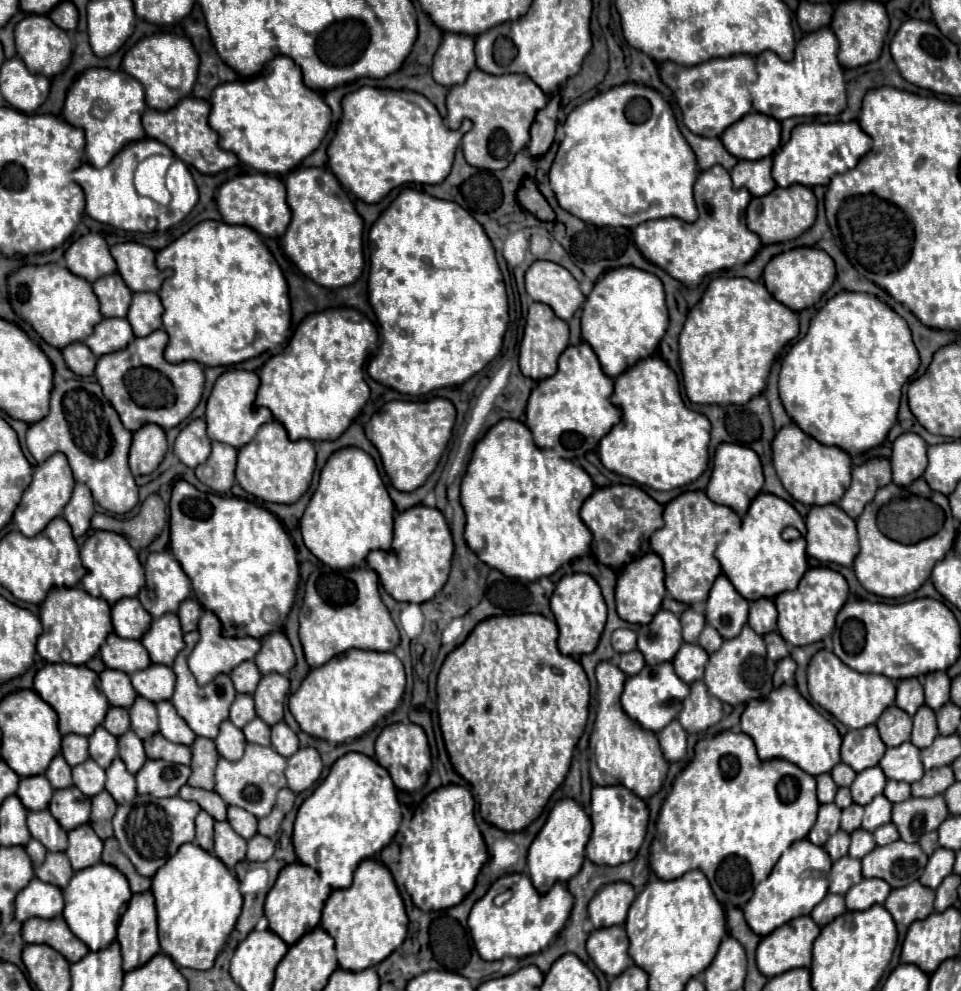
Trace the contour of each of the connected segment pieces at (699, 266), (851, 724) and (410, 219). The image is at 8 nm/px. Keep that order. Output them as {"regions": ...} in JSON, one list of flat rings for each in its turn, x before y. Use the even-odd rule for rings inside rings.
{"regions":[[[712,166,700,172,694,184,694,200,700,212,696,222,684,222,680,218,648,220,634,228,634,242,646,260,664,268,684,286,696,286,706,274,746,264,762,246,760,238,744,224,744,208,750,198,746,188,736,190,732,186,726,168]],[[818,650,808,664,808,690,816,704,828,710,848,728,864,728,876,724,880,714,894,704,896,682,882,674,860,674,848,668,834,652]],[[406,188,402,190,392,204,380,214,380,218,374,222,374,226,370,228,370,242,374,244,374,250,370,254,370,278,368,278,368,290,370,290,370,304,376,312,378,324,380,324,380,332,382,332,382,344,379,347,376,356,371,357,367,366,367,371,376,382,390,386,402,394,426,394,430,390,442,388,442,386,456,386,466,382,470,376,474,376,476,372,480,372,502,348,502,338,508,326,508,298,506,298,506,288,504,288,504,280,502,280,502,272,498,268,496,256,494,256,494,246,490,242,490,238,486,236,484,228,480,226,480,222,476,222,464,208,460,208,456,202,452,200,440,200,434,198,426,192,414,190,414,188]]]}

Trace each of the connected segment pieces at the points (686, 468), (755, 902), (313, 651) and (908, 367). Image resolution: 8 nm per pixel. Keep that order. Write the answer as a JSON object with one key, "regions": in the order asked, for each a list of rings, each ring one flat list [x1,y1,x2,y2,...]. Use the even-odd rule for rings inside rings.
{"regions":[[[650,356,614,378,614,402,622,406,622,420,600,440,602,464,640,486,672,490,694,482,708,468,710,422,690,410,682,396,678,376,660,358]],[[808,838,796,840,776,862,770,876,760,882,754,890,754,896,744,906,744,916,752,932,758,936,768,936,780,924,794,920,796,916,810,914,812,908,828,894,828,872,832,868,832,860,822,846,812,844]],[[318,566,306,582,300,610,300,640,310,668,316,668,350,648,378,652,394,650,400,642,400,634,380,598,378,574,370,568,336,570]],[[842,290,812,318,804,340,784,356,780,398,788,416,822,444,866,452,886,438,896,422,902,386,920,366,910,328,872,294]]]}

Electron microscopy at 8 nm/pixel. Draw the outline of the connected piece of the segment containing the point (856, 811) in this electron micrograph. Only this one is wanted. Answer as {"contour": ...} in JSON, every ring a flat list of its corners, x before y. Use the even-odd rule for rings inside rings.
{"contour":[[850,804,848,808,842,810,842,820,840,820,840,828,846,832,854,832,856,828,860,828,862,822,862,814,864,808,860,804]]}

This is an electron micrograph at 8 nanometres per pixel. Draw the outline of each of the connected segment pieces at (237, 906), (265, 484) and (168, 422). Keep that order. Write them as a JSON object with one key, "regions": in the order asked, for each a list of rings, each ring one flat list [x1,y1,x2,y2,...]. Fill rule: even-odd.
{"regions":[[[188,842,178,848,178,852,152,876,152,894,156,898,158,910,158,938,162,952,174,960,174,964,194,970,212,968,218,952,226,944,230,932,236,926,236,920,242,912,242,894,238,878,222,864,220,858,206,852,204,848]],[[272,420,264,424,256,436,238,450,238,468,236,468,236,480,240,486,266,502,282,502,292,504,296,502,306,490,312,480,316,466,316,450,310,440,290,440,286,428]],[[154,330,144,338,134,338,126,348,104,354,96,362,96,380,102,386,104,396,120,414,122,424,128,430,138,430,140,426,152,422,168,430,178,426,200,402,204,390,204,372,196,362,170,364,164,358,164,348,168,344,166,330]]]}

